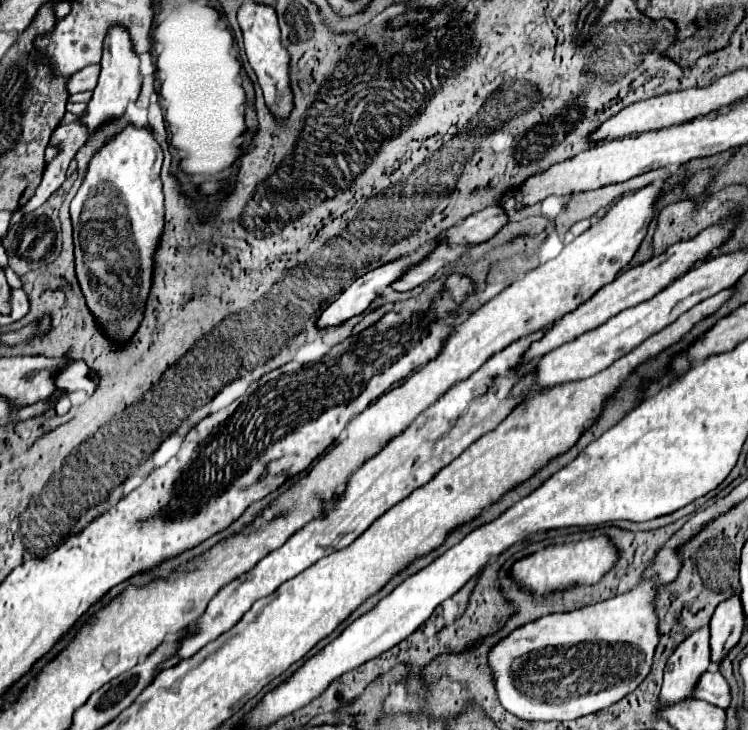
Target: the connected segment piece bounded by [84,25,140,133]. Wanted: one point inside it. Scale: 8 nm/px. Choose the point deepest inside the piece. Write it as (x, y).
(118, 84)

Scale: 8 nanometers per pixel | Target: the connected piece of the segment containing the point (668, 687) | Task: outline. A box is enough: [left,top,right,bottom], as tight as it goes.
[660,625,710,705]

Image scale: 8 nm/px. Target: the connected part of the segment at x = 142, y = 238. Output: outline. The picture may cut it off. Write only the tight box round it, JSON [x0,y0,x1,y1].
[70,125,164,341]

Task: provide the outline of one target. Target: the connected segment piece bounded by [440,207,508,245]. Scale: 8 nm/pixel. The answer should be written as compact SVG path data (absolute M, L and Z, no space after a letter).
M488 207L480 213L474 213L472 217L464 219L460 227L448 229L440 241L442 243L458 243L458 245L470 245L470 243L484 243L490 237L494 237L504 225L508 223L508 213L504 207Z

